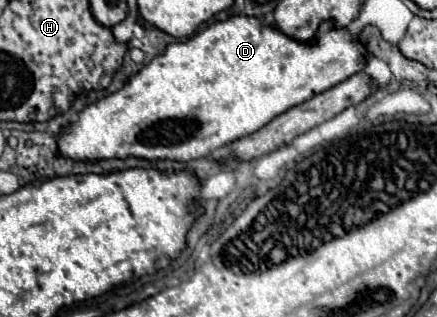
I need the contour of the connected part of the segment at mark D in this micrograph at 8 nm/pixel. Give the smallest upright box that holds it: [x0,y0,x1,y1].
[59,16,363,160]

